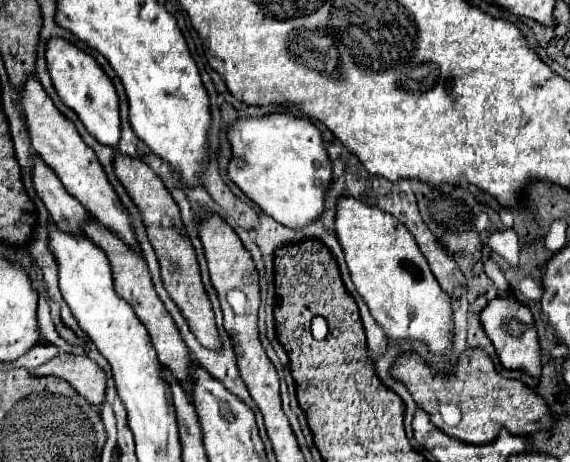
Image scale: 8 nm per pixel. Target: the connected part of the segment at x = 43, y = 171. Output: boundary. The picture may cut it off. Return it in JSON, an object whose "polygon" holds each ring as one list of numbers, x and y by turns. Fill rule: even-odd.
{"polygon":[[34,159,32,163,32,181,38,197,44,201,54,223,60,229,82,233,82,221,86,221,88,211,64,189,56,173,42,159]]}

